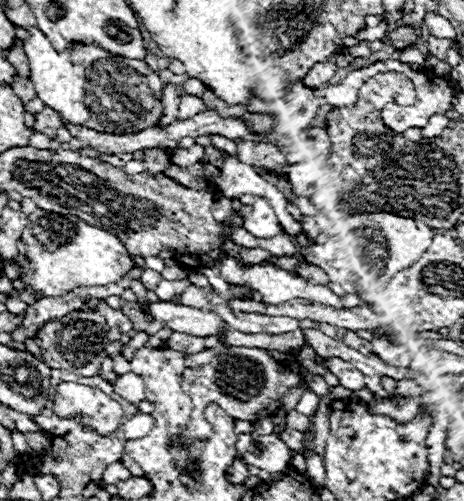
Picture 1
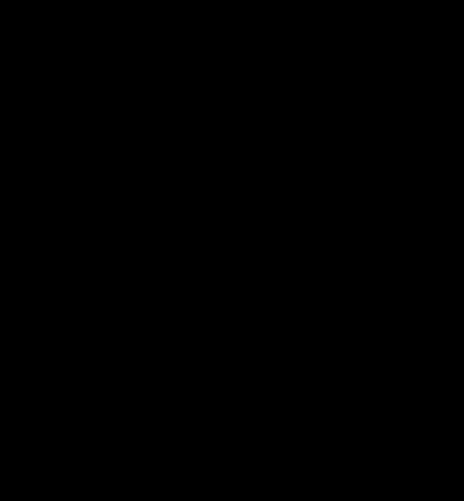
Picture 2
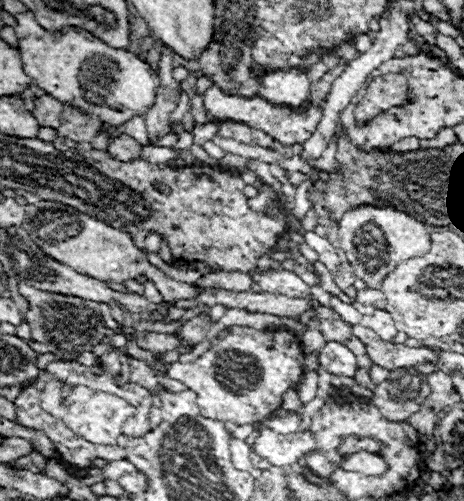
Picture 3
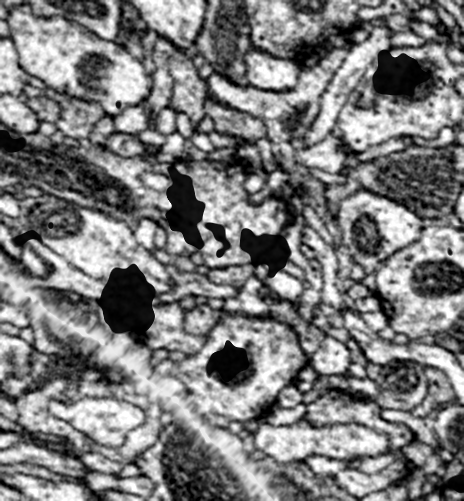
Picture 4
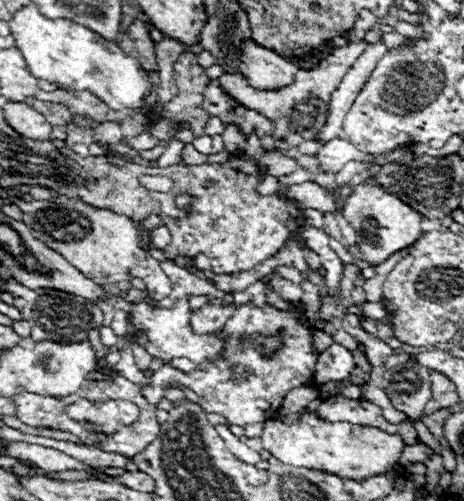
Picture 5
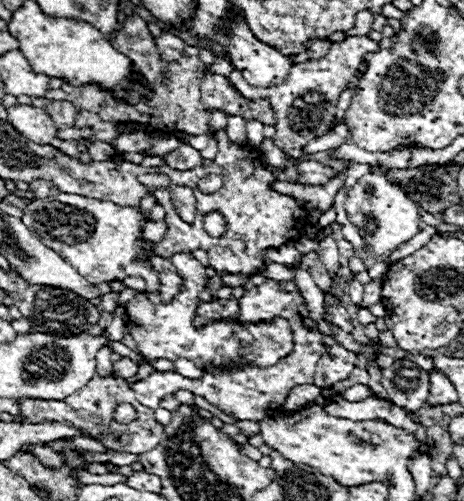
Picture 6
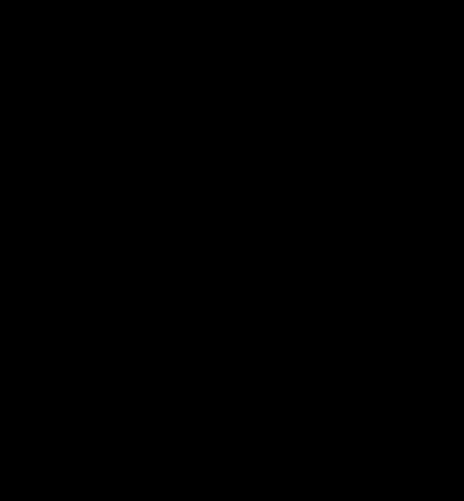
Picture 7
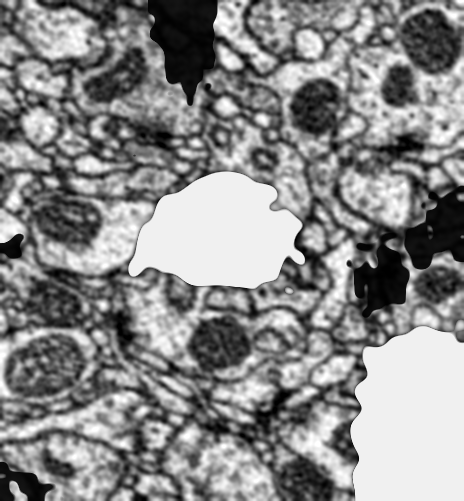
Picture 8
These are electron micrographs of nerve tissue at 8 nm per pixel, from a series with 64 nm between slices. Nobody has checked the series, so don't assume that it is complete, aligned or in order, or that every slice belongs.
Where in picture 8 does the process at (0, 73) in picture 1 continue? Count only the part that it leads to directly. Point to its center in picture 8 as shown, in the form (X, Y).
(32, 75)

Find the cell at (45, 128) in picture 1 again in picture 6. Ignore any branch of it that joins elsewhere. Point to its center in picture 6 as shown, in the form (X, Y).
(64, 114)

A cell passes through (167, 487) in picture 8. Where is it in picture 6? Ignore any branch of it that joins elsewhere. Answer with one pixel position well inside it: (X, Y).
(143, 482)

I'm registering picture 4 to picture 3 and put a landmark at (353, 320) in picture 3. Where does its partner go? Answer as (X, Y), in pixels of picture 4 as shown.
(348, 316)

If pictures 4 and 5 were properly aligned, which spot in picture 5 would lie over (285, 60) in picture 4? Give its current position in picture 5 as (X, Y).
(290, 64)

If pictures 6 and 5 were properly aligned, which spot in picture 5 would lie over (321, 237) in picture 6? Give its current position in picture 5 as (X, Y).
(321, 237)

